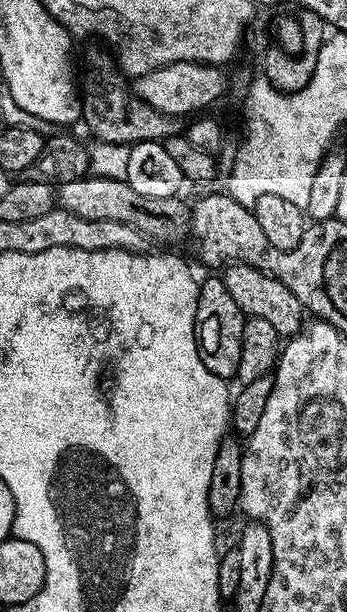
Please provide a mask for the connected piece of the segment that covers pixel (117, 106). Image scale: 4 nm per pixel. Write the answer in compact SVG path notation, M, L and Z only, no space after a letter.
M98 46L87 52L86 75L80 78L81 121L86 122L87 128L95 134L93 137L100 142L131 147L136 142L162 142L179 133L180 126L174 123L177 121L171 115L161 114L132 93L127 75L119 70L115 55Z

